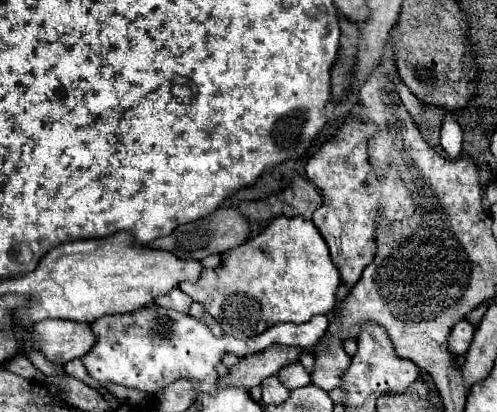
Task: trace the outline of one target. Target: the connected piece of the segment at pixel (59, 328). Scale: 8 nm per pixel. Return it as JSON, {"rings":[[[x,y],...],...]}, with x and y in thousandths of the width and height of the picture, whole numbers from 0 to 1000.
{"rings":[[[91,774],[82,784],[70,784],[62,799],[62,818],[70,828],[70,847],[111,886],[131,886],[143,871],[167,867],[191,833],[179,784],[131,784],[123,774]]]}

